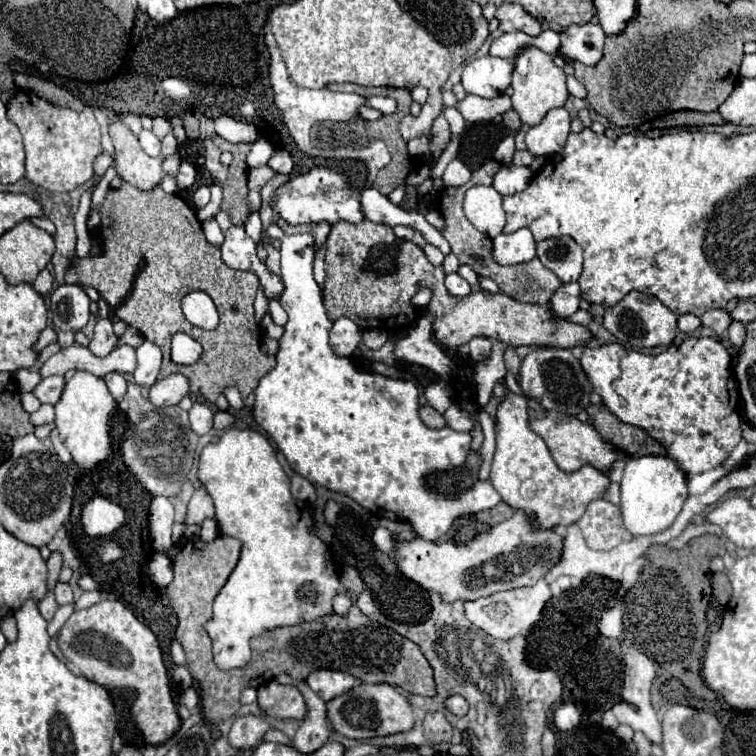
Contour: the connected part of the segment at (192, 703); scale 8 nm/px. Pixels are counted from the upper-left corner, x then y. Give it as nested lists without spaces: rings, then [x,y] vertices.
[[[189,687],[189,689],[185,689],[183,691],[183,695],[181,695],[181,703],[191,711],[191,709],[195,709],[197,705],[199,705],[199,693],[197,693],[197,689],[195,687]]]

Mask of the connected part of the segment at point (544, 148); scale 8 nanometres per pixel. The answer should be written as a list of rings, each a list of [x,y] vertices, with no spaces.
[[[565,107],[551,109],[545,119],[531,127],[525,135],[525,145],[531,155],[553,155],[565,147],[571,125],[571,113]]]

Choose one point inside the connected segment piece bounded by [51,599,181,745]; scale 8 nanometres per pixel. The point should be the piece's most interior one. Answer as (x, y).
(106, 644)

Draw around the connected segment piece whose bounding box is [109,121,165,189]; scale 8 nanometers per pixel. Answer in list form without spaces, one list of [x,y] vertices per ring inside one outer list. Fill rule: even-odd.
[[[113,121],[109,125],[109,135],[115,143],[115,169],[119,177],[139,189],[151,189],[163,179],[163,157],[149,157],[141,145],[137,135],[121,121]]]

